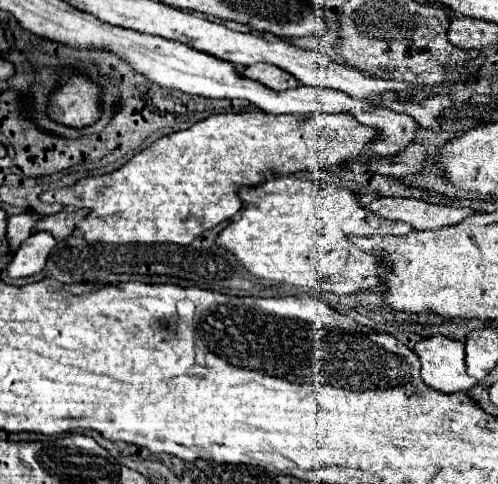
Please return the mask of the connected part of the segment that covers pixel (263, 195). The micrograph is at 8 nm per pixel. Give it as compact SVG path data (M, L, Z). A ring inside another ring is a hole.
M274 177L262 185L238 187L238 197L242 199L242 211L218 233L216 243L230 251L252 275L296 287L330 291L336 295L368 291L380 283L378 275L386 273L386 267L380 265L374 255L356 249L348 241L348 235L410 233L410 227L404 223L380 223L376 215L358 205L352 191L336 185ZM322 187L326 187L330 195L324 195L326 191Z

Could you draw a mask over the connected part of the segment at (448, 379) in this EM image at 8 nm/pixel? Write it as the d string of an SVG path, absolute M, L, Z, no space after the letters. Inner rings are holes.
M432 335L418 341L414 351L422 363L422 379L432 389L442 393L458 393L476 385L476 381L466 373L462 341Z

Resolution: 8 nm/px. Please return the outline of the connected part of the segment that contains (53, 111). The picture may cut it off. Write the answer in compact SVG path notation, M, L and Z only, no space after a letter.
M76 77L50 95L48 115L58 123L80 129L98 119L98 101L100 87L88 79Z

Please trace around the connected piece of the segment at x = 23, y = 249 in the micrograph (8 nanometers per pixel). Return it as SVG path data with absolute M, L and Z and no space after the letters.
M46 231L32 233L20 245L20 249L10 257L10 263L6 267L8 277L20 279L20 277L30 277L42 271L46 265L46 257L54 245L56 245L56 239L50 233Z

